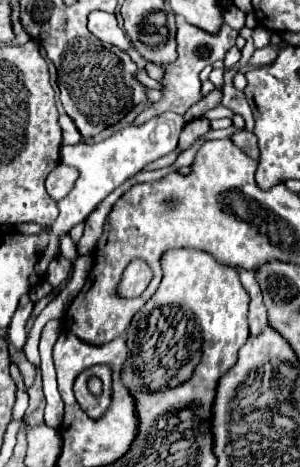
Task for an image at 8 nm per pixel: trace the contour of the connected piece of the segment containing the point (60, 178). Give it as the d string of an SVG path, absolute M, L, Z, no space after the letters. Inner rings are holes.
M58 164L52 174L46 178L46 190L54 200L62 200L76 182L76 168L70 168L66 164Z

